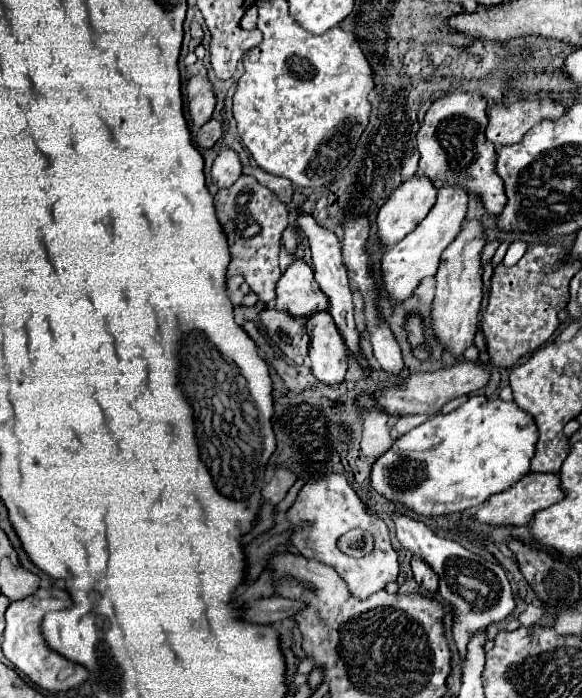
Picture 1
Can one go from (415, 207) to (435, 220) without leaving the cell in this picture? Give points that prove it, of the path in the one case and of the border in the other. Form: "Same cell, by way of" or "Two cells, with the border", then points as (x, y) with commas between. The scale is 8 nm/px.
Two cells, with the border (384, 249), (393, 247), (396, 243), (402, 241), (408, 233), (414, 231), (426, 218), (430, 209), (436, 204), (437, 188)

